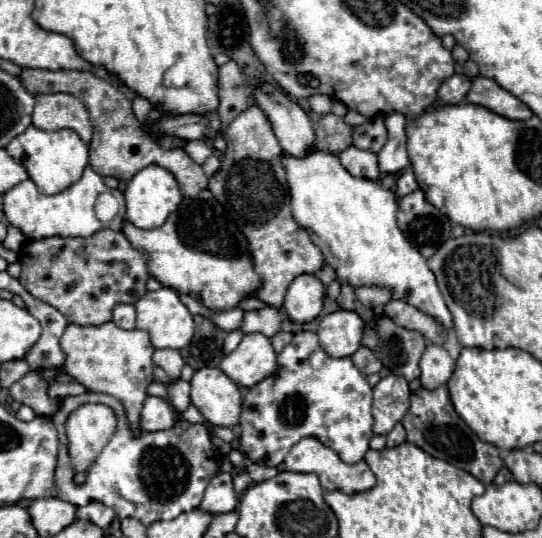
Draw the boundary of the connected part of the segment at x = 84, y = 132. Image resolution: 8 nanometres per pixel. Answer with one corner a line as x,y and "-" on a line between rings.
38,94
32,112
32,126
40,130
72,128
84,142
90,142
92,138
88,112
72,94

